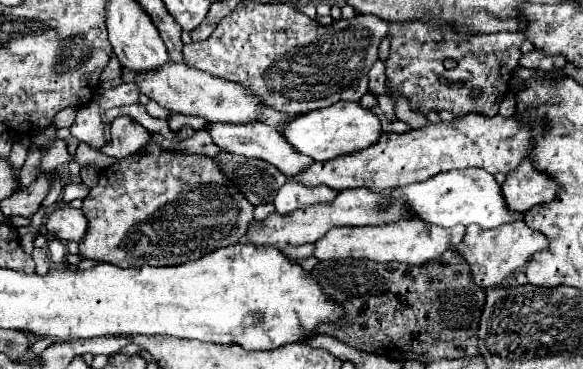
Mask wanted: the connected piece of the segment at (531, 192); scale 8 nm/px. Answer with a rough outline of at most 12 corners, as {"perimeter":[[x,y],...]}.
{"perimeter":[[524,159],[502,183],[510,211],[552,201],[558,183]]}

